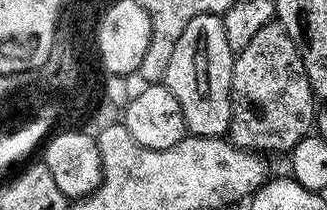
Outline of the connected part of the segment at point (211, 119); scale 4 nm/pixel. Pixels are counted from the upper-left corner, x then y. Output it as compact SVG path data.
M220 16L193 17L193 21L189 21L189 25L185 25L185 33L181 33L181 38L177 41L177 46L169 57L169 65L165 69L161 82L164 87L169 89L169 93L173 93L173 97L177 97L190 134L223 137L230 132L231 82L233 81L235 57L236 52L231 50L229 40L225 38L225 25Z

